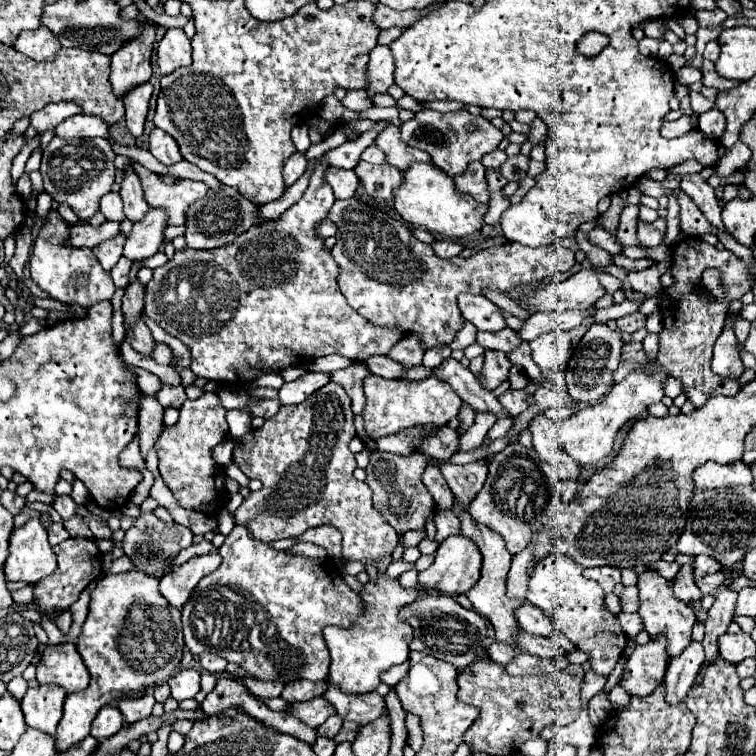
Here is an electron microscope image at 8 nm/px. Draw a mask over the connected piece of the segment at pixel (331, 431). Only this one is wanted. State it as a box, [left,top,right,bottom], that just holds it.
[233,384,399,566]

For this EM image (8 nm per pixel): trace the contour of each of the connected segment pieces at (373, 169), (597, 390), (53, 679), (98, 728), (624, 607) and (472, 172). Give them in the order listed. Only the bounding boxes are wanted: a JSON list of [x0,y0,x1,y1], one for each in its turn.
[[353,160,403,200],[567,324,623,402],[37,644,89,694],[91,704,123,742],[619,586,639,612],[453,162,489,204]]

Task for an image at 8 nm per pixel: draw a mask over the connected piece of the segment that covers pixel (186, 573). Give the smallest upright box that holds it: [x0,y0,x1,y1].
[161,554,221,612]

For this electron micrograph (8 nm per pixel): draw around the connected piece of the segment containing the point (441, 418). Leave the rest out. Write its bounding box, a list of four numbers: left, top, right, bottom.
[363,376,461,440]

